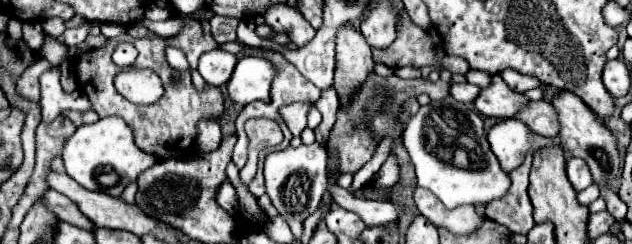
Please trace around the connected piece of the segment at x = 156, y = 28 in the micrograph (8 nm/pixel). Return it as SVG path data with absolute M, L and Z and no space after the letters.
M142 16L140 22L142 22L142 26L148 28L152 34L162 36L162 38L174 36L174 34L180 30L180 26L182 26L182 22L176 20L176 18L168 18L168 20L164 20L164 22L152 22L152 20L148 20L146 16Z

